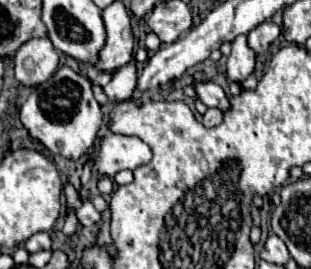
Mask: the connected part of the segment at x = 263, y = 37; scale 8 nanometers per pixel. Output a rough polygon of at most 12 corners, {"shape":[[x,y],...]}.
{"shape":[[266,19],[248,33],[248,45],[264,53],[278,39],[280,27]]}

